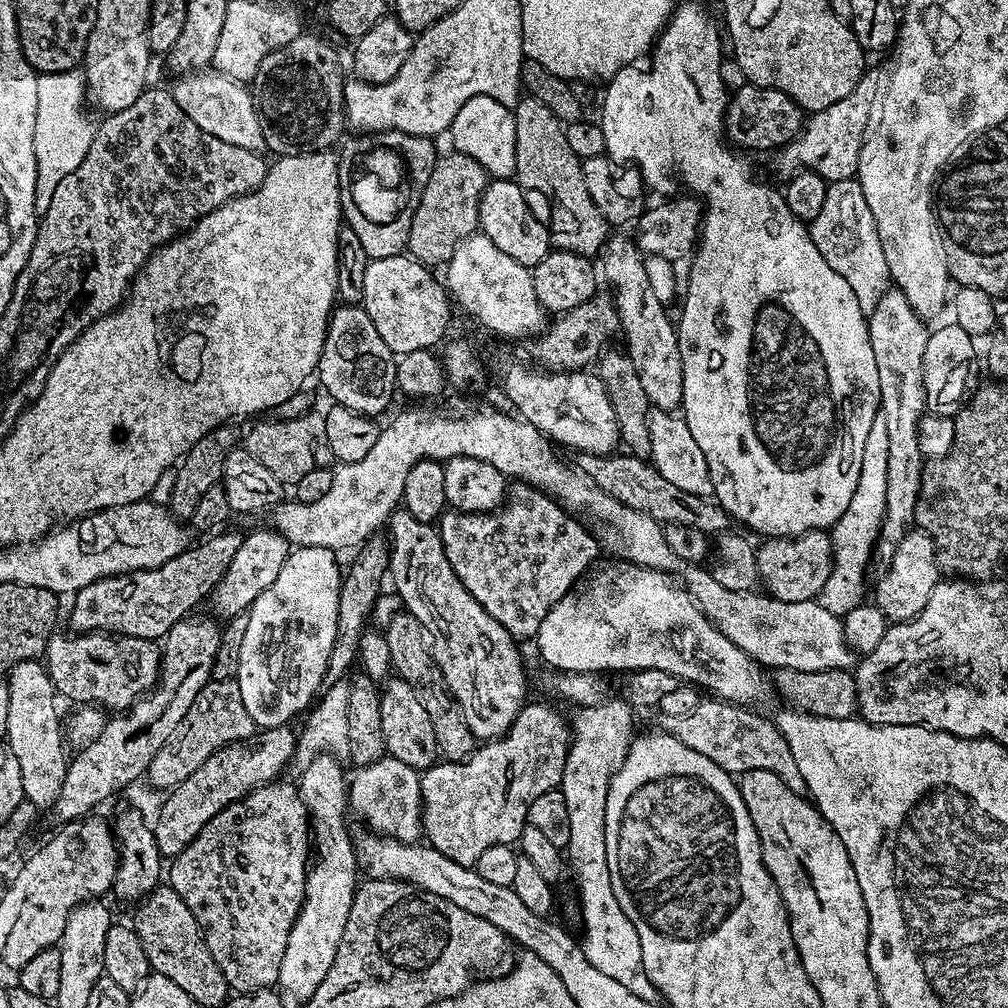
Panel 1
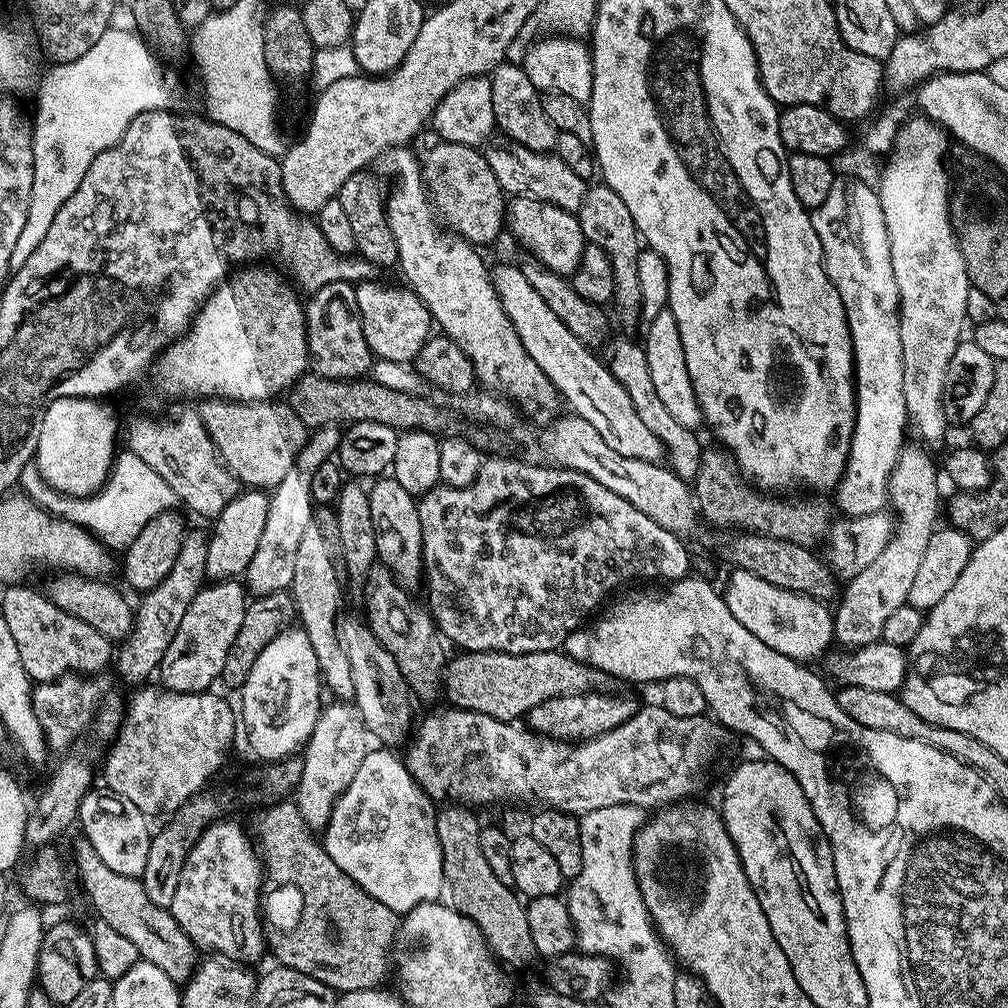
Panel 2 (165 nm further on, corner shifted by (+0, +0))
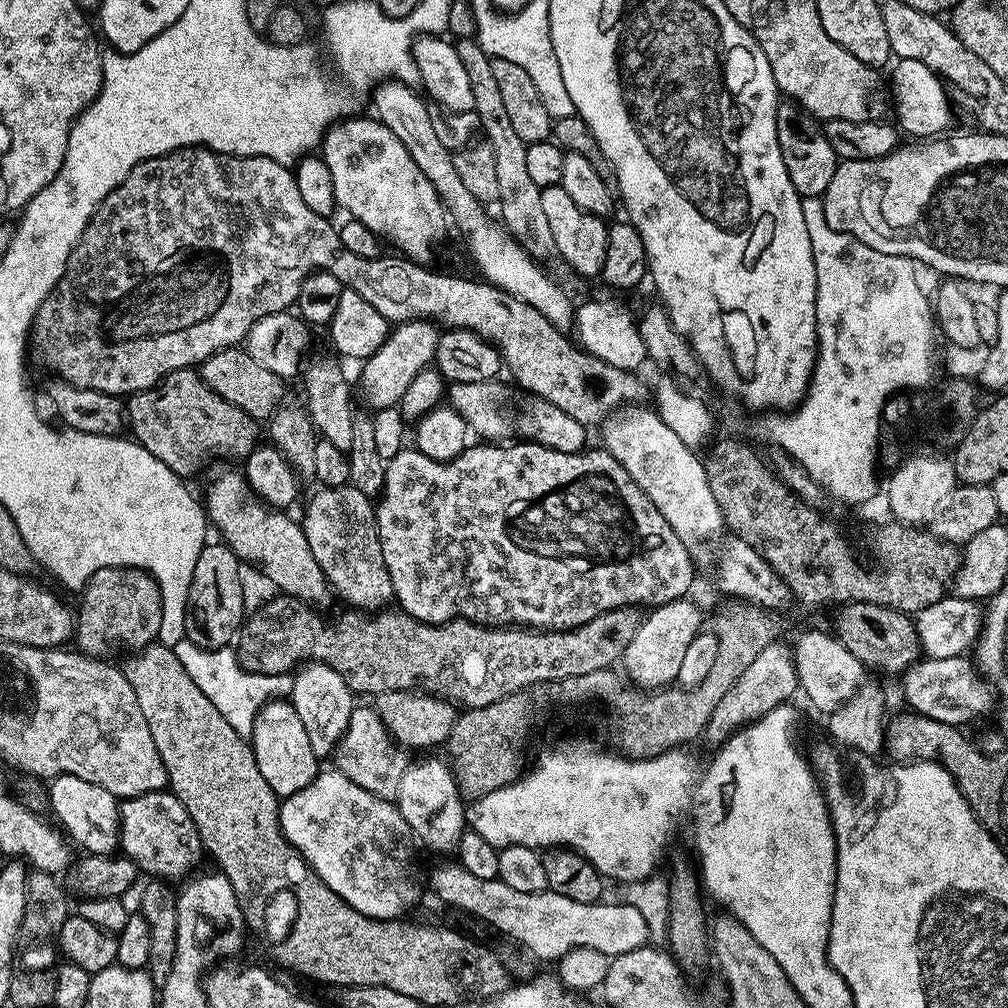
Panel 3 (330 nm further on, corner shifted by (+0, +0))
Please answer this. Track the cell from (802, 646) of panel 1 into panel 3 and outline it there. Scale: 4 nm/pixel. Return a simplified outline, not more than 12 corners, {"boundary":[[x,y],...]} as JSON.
{"boundary":[[965,655],[922,658],[901,677],[909,707],[956,727],[997,703]]}

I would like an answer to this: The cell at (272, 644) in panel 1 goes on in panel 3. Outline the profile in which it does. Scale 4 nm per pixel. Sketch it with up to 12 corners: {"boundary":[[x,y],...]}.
{"boundary":[[272,698],[250,743],[277,797],[314,779],[317,756],[294,706]]}

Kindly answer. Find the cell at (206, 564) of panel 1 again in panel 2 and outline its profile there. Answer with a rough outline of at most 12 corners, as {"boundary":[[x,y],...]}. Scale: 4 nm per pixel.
{"boundary":[[242,490],[215,517],[209,581],[240,578],[258,554],[270,496]]}

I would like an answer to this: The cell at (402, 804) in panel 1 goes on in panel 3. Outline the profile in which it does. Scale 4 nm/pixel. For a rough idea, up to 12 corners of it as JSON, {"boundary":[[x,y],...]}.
{"boundary":[[321,771],[283,797],[308,868],[376,920],[420,900],[391,799]]}

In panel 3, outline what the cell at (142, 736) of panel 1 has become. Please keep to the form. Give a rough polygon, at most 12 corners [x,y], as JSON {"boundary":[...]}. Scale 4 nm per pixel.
{"boundary":[[205,543],[184,630],[211,649],[246,619],[240,568],[227,544]]}

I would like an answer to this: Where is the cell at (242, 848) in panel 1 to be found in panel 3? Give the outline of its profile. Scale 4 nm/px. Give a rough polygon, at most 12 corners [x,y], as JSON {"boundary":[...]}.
{"boundary":[[169,790],[120,804],[120,843],[141,873],[187,877],[198,830]]}

